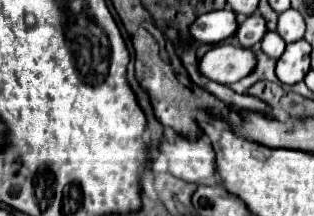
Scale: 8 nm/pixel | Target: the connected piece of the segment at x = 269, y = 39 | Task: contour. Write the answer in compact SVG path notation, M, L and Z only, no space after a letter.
M275 31L265 33L265 37L261 39L261 51L267 53L269 57L275 57L275 59L279 59L279 57L283 55L285 45L287 45L287 43L285 43L285 41L279 37L279 33L275 33Z

